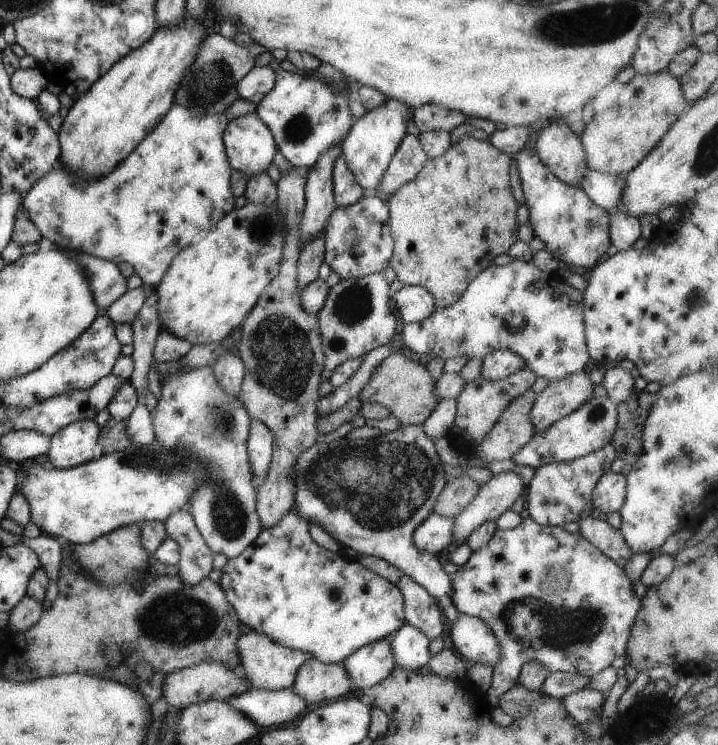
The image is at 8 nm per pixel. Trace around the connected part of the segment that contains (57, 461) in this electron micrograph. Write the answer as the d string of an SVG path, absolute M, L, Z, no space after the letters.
M77 420L50 437L48 462L53 468L72 468L98 457L100 428L95 420Z

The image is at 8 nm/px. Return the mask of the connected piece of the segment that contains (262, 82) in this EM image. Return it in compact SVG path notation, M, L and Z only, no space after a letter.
M270 65L256 66L236 84L236 94L248 102L257 105L268 92L272 92L276 86L276 72Z

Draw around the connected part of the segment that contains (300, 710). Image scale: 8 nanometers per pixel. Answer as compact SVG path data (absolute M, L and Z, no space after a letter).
M292 688L280 690L252 689L234 694L228 704L252 718L258 726L279 726L300 717L309 709L306 698L300 698Z

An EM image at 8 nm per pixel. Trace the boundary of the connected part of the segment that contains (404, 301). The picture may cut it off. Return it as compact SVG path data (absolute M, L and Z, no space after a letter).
M403 285L398 292L391 293L391 296L405 324L422 322L437 309L434 296L422 286Z

